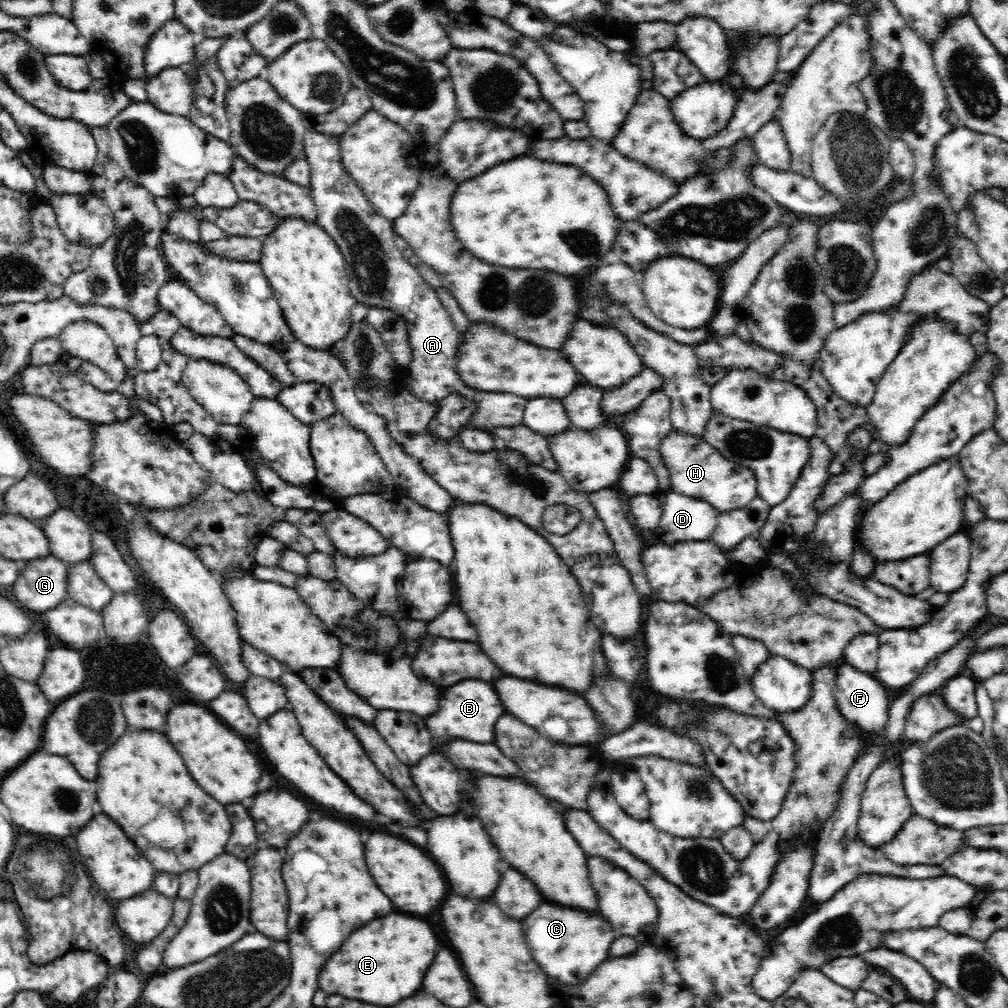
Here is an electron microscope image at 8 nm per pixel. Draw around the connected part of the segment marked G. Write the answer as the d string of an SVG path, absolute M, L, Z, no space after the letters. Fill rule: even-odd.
M50 554L21 563L24 568L14 583L14 596L28 608L44 612L68 598L68 565Z

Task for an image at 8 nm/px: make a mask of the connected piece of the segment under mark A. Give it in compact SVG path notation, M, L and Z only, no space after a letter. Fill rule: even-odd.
M308 129L304 135L304 155L309 162L310 180L309 193L317 212L316 222L328 235L336 241L340 252L343 252L344 259L347 260L347 277L349 278L349 289L351 295L357 302L368 307L380 307L394 311L396 315L402 315L408 323L408 341L412 348L412 361L405 373L408 374L412 383L408 389L412 394L426 399L430 403L439 404L439 402L449 394L458 393L464 395L466 399L476 402L478 411L468 422L468 428L478 429L480 431L492 431L494 428L514 428L523 424L523 413L528 399L515 396L508 393L483 392L466 385L456 370L456 358L459 352L461 333L456 330L450 315L442 304L436 289L433 289L426 283L416 267L412 266L408 260L397 249L395 239L397 238L392 228L393 221L384 218L374 212L370 202L365 197L362 189L351 180L351 176L346 172L341 161L342 147L340 147L339 136L333 134L322 134L317 130Z

